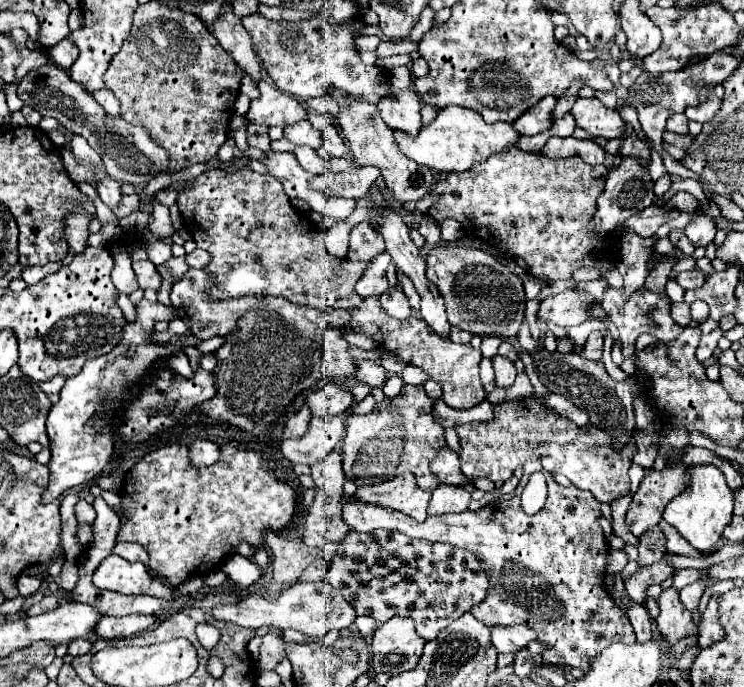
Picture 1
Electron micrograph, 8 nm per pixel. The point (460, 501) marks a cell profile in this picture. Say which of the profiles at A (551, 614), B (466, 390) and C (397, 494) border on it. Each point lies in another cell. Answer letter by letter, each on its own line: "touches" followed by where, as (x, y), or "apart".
A: touches (447, 513)
B: apart
C: touches (428, 503)

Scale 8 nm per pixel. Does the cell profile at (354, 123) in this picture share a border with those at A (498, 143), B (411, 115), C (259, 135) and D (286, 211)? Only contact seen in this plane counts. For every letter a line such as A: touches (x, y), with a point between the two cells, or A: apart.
A: touches (410, 158)
B: touches (382, 118)
C: apart
D: apart

